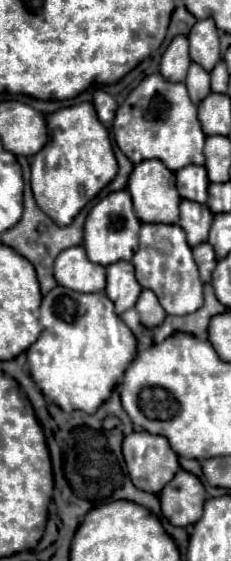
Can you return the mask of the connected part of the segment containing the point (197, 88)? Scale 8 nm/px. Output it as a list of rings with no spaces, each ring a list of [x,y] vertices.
[[[191,63],[189,73],[187,73],[187,79],[185,79],[185,85],[189,89],[189,97],[191,97],[193,103],[203,101],[211,93],[209,73],[201,65],[197,65],[197,63]]]

